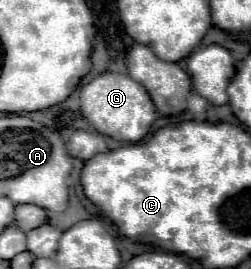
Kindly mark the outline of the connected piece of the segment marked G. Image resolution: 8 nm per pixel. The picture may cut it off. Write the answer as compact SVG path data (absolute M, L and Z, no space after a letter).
M112 71L94 77L80 89L80 109L98 133L128 143L138 143L140 139L144 139L156 119L156 107L152 105L146 89L140 83L132 81L132 77Z

